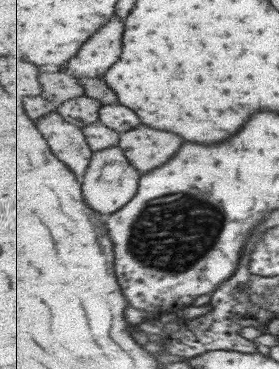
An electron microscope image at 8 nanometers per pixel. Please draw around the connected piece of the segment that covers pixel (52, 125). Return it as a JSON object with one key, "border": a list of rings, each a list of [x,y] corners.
{"border":[[[59,111],[51,112],[44,119],[36,121],[36,124],[53,153],[62,159],[79,179],[84,178],[94,151],[90,148],[82,128],[68,123]]]}

